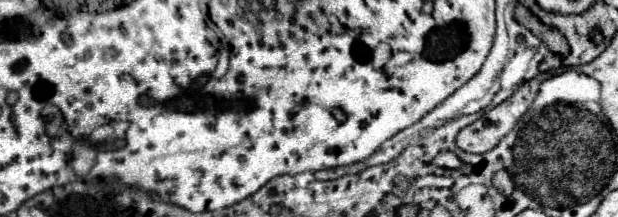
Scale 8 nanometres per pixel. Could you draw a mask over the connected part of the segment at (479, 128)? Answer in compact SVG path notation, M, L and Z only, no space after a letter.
M540 74L532 78L530 82L522 84L508 100L504 100L500 106L484 112L474 124L460 130L456 138L456 146L464 152L484 154L492 150L514 126L516 122L526 114L532 100L538 94L538 86L548 78L548 74Z

